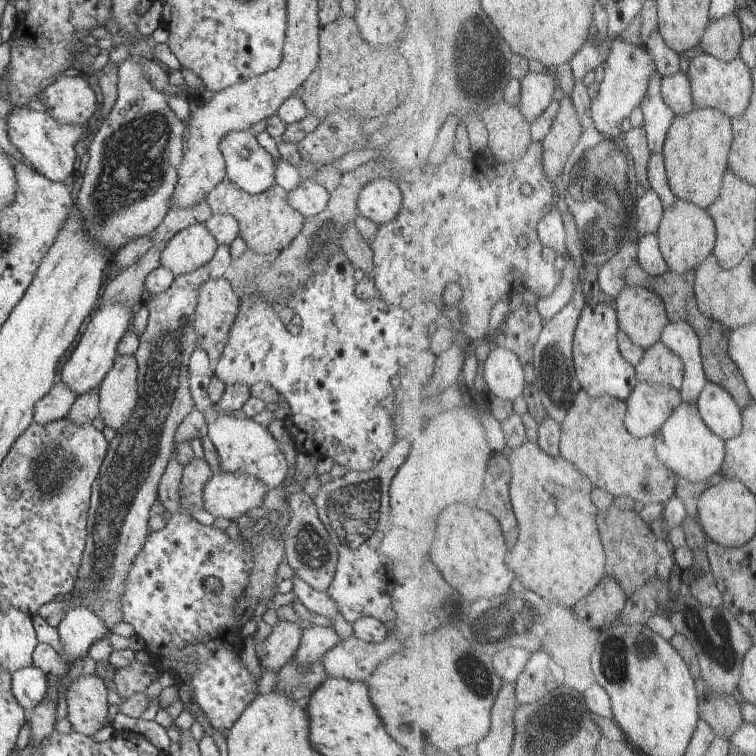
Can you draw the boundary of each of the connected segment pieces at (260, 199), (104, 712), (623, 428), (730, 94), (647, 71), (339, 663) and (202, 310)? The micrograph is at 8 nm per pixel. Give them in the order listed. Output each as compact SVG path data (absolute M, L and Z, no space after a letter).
M226 177L206 196L206 201L213 213L234 216L238 220L239 236L256 254L269 255L287 249L300 234L306 219L290 206L288 192L276 184L262 194L251 195Z
M80 676L70 685L66 692L68 703L68 720L72 730L94 737L106 726L108 718L109 690L98 676Z
M580 390L577 400L563 424L563 456L591 475L595 486L600 486L616 496L630 496L646 506L657 505L659 502L667 505L678 492L678 480L681 476L674 472L659 455L657 435L638 438L629 431L627 428L628 415L629 401L612 395L594 398L594 395L591 395L588 390Z
M702 50L697 52L688 71L693 82L695 110L713 107L726 112L730 117L742 117L753 102L755 94L754 68L745 59L739 57L734 61L724 61Z
M621 34L614 35L613 39L616 42L612 46L608 64L603 66L604 78L595 88L591 108L592 118L596 120L598 128L612 137L620 136L624 132L624 122L636 112L636 108L643 106L654 76L661 72L648 46L622 40Z
M353 634L326 652L321 661L326 674L330 677L362 683L369 678L380 663L398 652L402 652L402 645L398 640L390 640L386 637L381 643L367 643Z
M223 277L204 281L199 287L199 300L195 308L193 328L198 337L196 349L208 353L212 368L216 368L228 341L228 335L238 310L238 297Z

